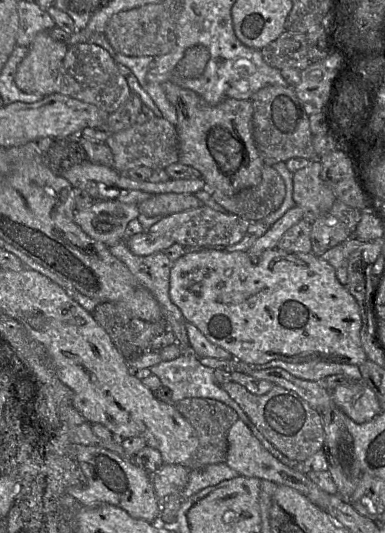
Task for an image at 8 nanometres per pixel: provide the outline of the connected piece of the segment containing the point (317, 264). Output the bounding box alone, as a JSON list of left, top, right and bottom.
[169,249,368,365]

